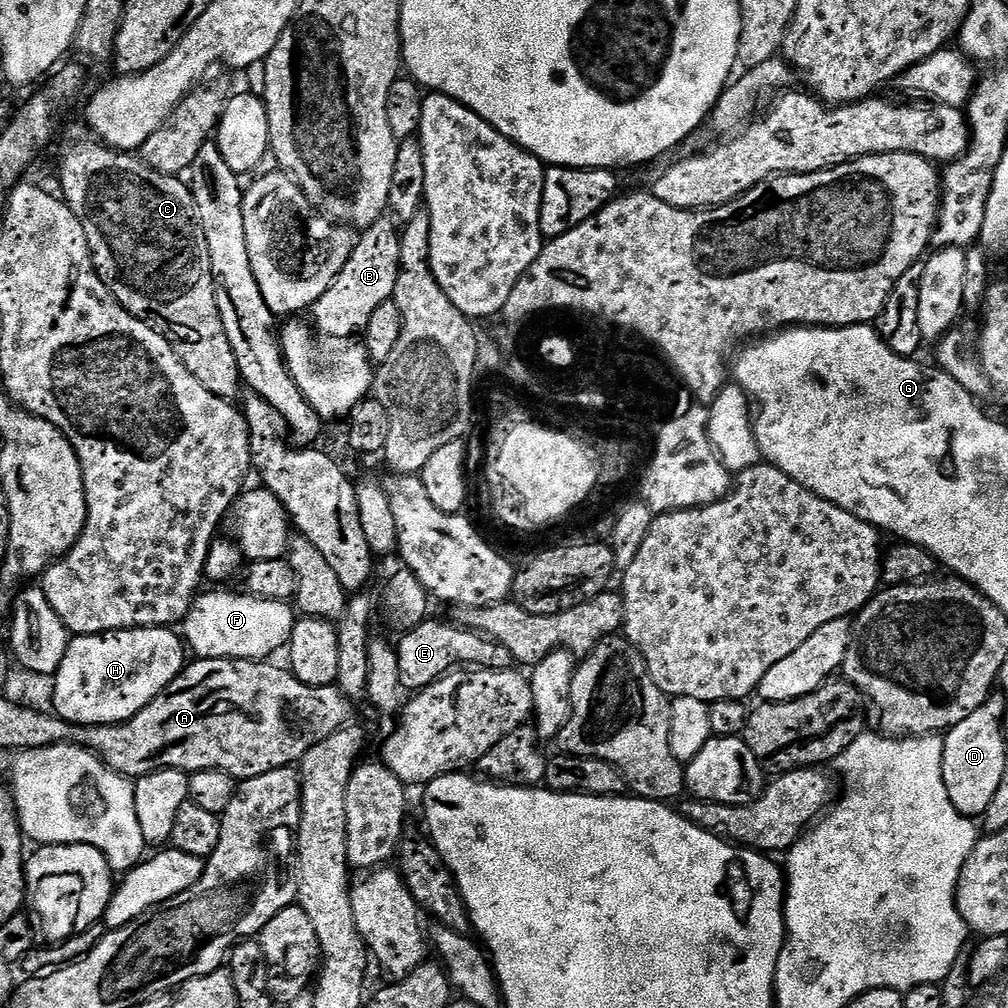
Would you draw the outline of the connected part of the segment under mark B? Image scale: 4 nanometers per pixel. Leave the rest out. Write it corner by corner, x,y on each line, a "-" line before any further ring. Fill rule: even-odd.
385,218
359,235
346,266
342,266
330,290
326,290
310,309
311,323
321,337
333,336
336,340
347,341
352,338
347,336
363,333
370,322
370,314
374,314
382,302
392,299
400,273
400,234
397,221

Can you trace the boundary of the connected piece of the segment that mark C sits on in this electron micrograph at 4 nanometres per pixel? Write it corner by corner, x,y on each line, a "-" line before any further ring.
80,140
65,150
64,161
60,164
59,191
64,203
74,210
78,222
82,222
82,230
86,230
96,273
127,312
164,335
186,370
190,370
210,394
235,401
242,389
240,371
230,338
226,338
222,326
210,266
210,246
206,246
206,230
200,221
191,187
185,181
183,184
180,176
164,176
147,167
139,155
92,140

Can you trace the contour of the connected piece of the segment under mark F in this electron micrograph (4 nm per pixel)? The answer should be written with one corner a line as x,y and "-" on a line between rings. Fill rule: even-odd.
203,591
197,595
195,602
192,604
192,608
188,611
187,617
184,621
182,621
182,629
184,628
184,632
182,631
185,643
189,646
189,649
192,650
192,653
197,659
206,659
206,660
266,660
269,659
270,656
274,652
280,651
287,647
288,640
292,636
293,627
296,625
297,615
293,605
283,600
272,600
272,599
258,599
255,596
249,596
247,594
241,594
238,596
232,592
207,592

